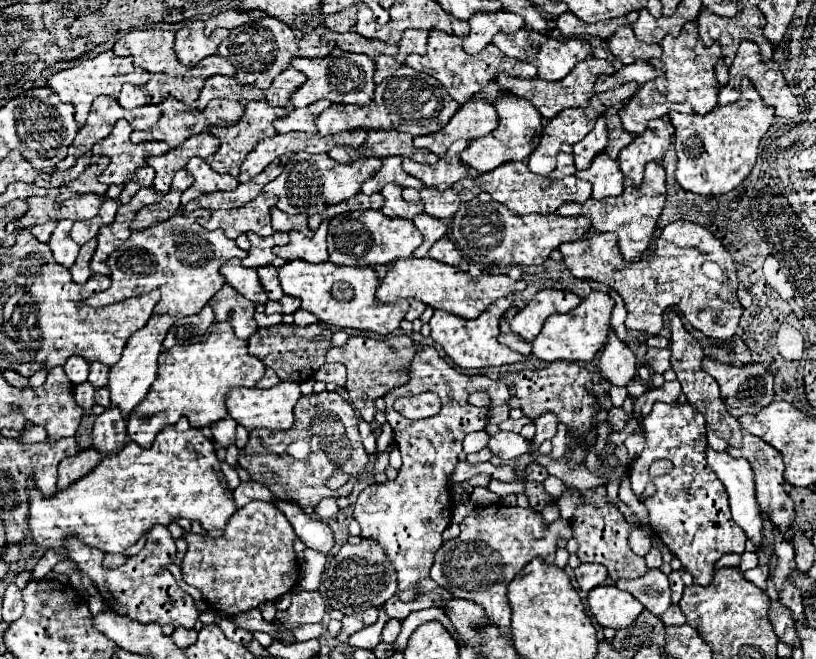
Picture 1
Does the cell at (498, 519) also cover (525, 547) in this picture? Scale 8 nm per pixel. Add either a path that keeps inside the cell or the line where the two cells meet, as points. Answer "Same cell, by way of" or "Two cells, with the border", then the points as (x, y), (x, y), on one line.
Same cell, by way of (526, 542)

